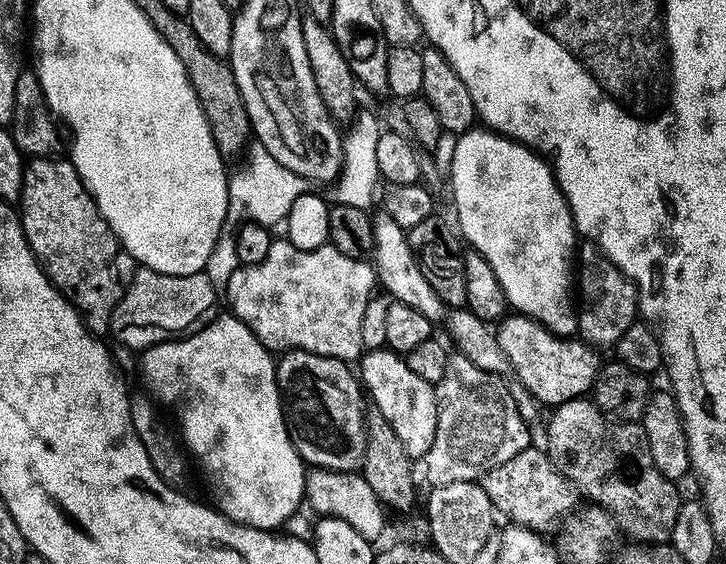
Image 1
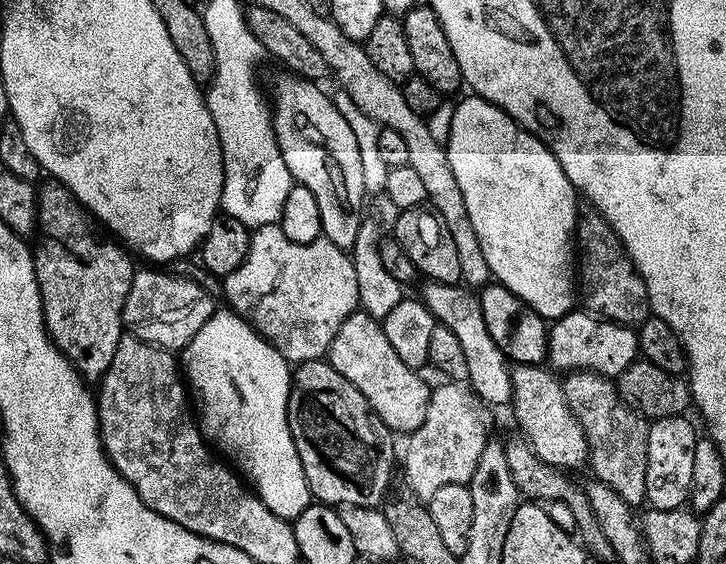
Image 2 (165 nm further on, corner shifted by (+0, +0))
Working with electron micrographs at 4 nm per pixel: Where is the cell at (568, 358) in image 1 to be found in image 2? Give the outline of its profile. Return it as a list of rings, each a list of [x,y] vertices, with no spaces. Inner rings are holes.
[[[587,310],[567,312],[557,320],[551,321],[548,329],[546,360],[560,374],[596,372],[599,376],[615,378],[620,376],[622,370],[626,370],[626,366],[634,363],[639,356],[640,337],[635,327],[615,324],[613,320],[606,320],[603,316]]]

